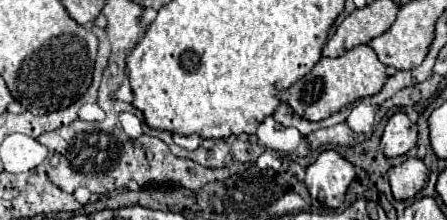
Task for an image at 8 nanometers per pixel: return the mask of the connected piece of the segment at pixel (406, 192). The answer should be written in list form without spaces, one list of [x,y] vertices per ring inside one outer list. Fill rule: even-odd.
[[[406,159],[404,163],[390,167],[388,179],[390,179],[394,199],[406,201],[426,187],[428,169],[422,159]]]

